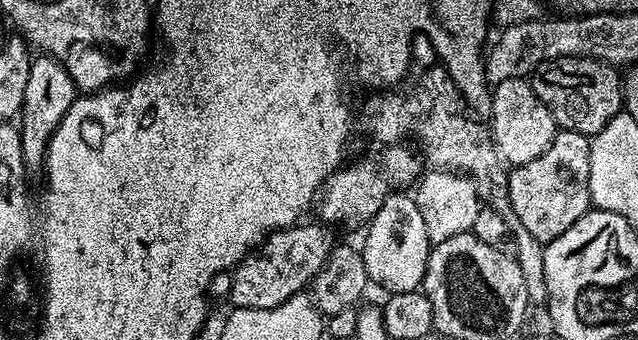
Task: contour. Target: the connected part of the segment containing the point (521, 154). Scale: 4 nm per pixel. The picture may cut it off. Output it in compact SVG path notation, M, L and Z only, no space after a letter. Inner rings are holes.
M522 77L506 79L502 83L495 85L491 91L493 93L490 132L492 140L496 143L497 153L512 167L521 165L522 163L530 163L530 159L538 159L538 155L542 155L542 151L546 151L546 147L550 147L550 143L557 135L558 126L554 115L550 115L550 111L542 103L542 99L538 99L538 95L534 95L531 80Z

